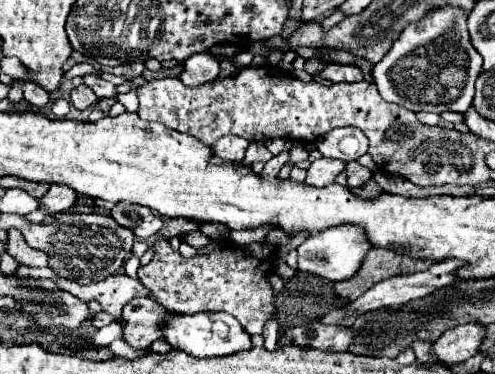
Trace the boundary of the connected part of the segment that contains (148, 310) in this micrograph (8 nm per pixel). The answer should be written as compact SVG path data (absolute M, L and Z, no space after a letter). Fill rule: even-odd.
M135 297L123 307L123 319L127 321L123 339L135 349L149 347L153 341L163 341L165 321L171 317L177 317L177 313L167 311L149 297Z

